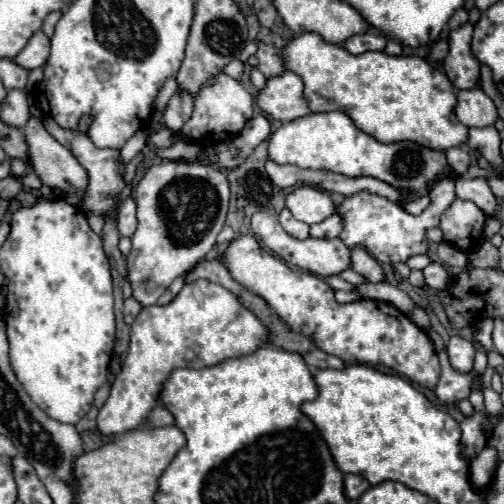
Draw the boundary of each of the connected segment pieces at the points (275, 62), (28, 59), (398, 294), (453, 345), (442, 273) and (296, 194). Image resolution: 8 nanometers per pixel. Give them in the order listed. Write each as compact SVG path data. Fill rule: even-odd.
M256 41L258 45L258 51L256 51L256 57L258 57L258 69L266 75L266 77L274 77L274 75L280 75L284 71L284 65L282 65L282 59L278 55L278 49L274 45L268 45L264 41Z
M36 31L30 41L26 43L26 47L16 55L16 63L24 69L36 69L42 67L48 59L48 47L50 47L50 39L46 37L44 31Z
M364 281L360 285L356 285L356 289L360 291L360 295L364 299L374 299L374 301L382 301L382 303L388 303L388 305L394 305L398 307L402 313L410 313L414 309L414 303L412 299L400 291L398 287L386 283L386 281L380 281L380 283L372 283L372 281Z
M452 335L448 345L446 345L448 357L450 357L450 365L458 371L458 373L470 373L472 371L472 363L474 363L474 345L472 341L466 341L458 335Z
M430 263L426 269L422 269L422 273L424 273L424 283L434 291L442 291L450 279L448 271L440 263Z
M302 185L294 191L290 191L286 197L286 207L292 211L292 215L296 219L300 219L308 225L320 223L336 211L334 201L330 199L330 195L326 191L310 187L310 185Z

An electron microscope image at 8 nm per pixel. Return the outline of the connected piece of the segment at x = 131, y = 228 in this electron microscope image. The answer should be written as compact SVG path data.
M128 197L118 211L118 231L124 237L132 237L134 231L136 231L136 225L138 225L138 221L136 221L136 203L134 203L132 197Z

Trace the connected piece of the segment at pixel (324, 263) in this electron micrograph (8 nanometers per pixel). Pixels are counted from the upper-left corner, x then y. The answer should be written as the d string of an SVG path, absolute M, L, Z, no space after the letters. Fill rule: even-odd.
M258 211L252 215L252 233L256 239L260 239L270 251L274 251L278 257L282 257L288 265L294 265L294 267L300 267L300 269L306 269L318 277L330 277L330 275L338 275L340 271L348 269L348 259L350 259L350 249L340 241L340 239L306 239L306 241L300 241L300 239L294 239L292 235L288 235L282 227L280 227L280 221L276 215L272 215L270 211Z

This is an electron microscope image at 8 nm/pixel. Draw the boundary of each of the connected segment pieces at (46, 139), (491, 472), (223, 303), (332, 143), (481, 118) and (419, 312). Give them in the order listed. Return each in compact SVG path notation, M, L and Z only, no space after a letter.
M30 117L26 127L24 127L24 133L26 133L26 143L28 143L28 167L40 177L40 181L48 187L60 187L64 189L64 199L72 205L78 205L80 203L80 197L84 195L86 191L86 185L88 185L88 175L84 171L84 167L76 161L76 157L64 147L60 145L42 125L40 119L36 117Z
M486 447L472 463L470 463L470 483L476 487L476 489L486 489L494 475L496 475L496 465L498 465L498 459L496 459L496 451L492 447Z
M206 279L186 283L168 305L144 307L132 323L128 355L98 413L98 431L120 435L142 425L150 409L158 403L160 387L172 369L200 369L230 357L244 357L260 349L268 337L268 327L232 291Z
M342 111L306 115L280 125L268 139L268 155L278 165L292 163L302 169L326 169L348 177L370 175L390 183L392 187L412 189L414 199L428 193L428 183L432 179L446 177L450 171L444 151L434 151L412 141L390 145L380 143L374 137L360 131L354 125L354 121Z
M464 89L458 91L456 117L466 127L486 127L492 125L498 117L496 107L482 89Z
M417 307L408 317L424 330L431 330L431 323L426 310L422 307Z

